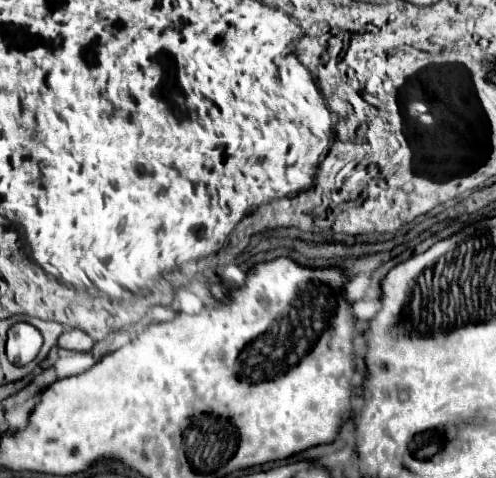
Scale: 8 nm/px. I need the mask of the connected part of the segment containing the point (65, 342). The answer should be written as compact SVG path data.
M65 330L59 336L59 348L75 350L75 352L89 352L93 348L93 340L83 330Z

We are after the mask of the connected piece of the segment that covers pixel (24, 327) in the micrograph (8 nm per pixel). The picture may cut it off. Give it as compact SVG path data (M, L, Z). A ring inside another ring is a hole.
M17 322L9 328L7 358L11 360L11 364L27 366L31 360L35 360L41 346L43 346L43 336L35 326L27 322Z

